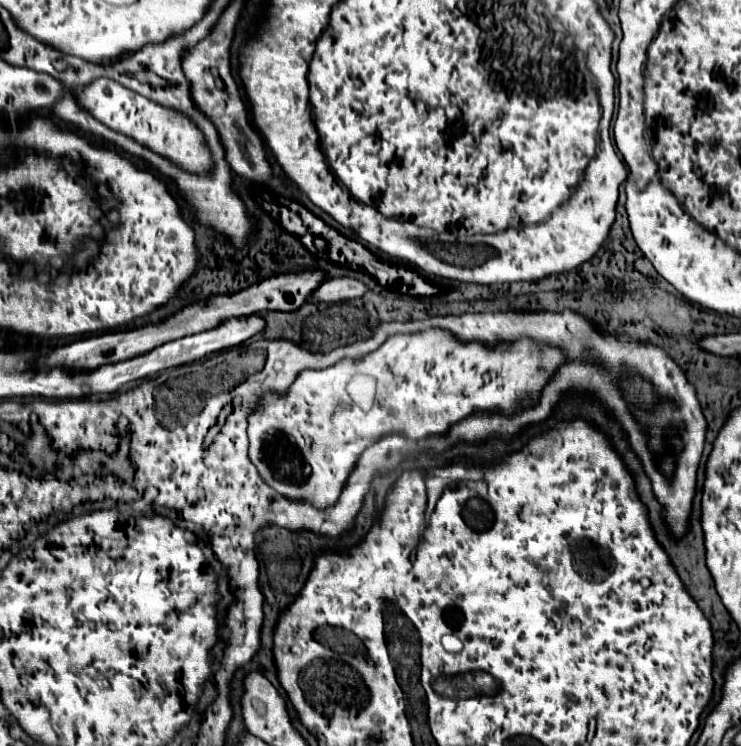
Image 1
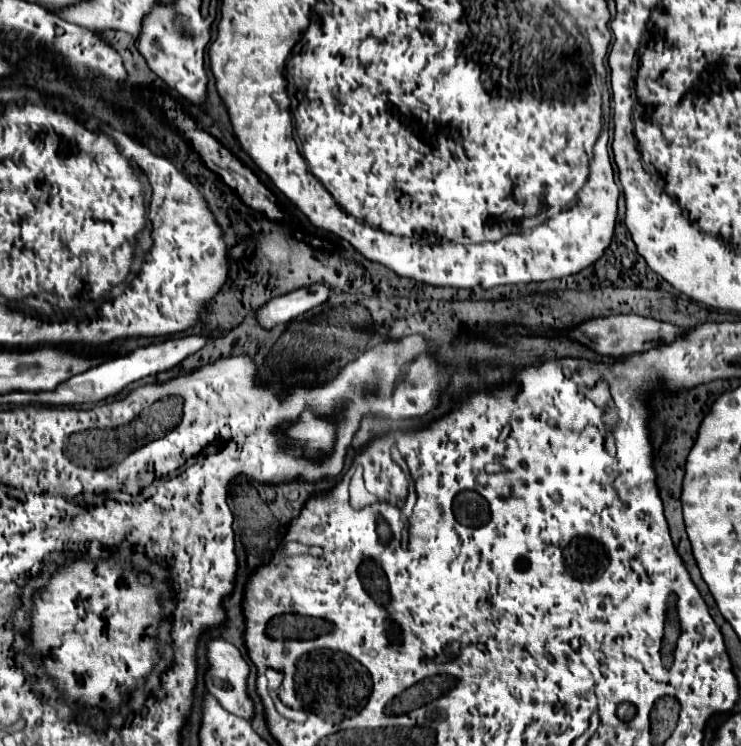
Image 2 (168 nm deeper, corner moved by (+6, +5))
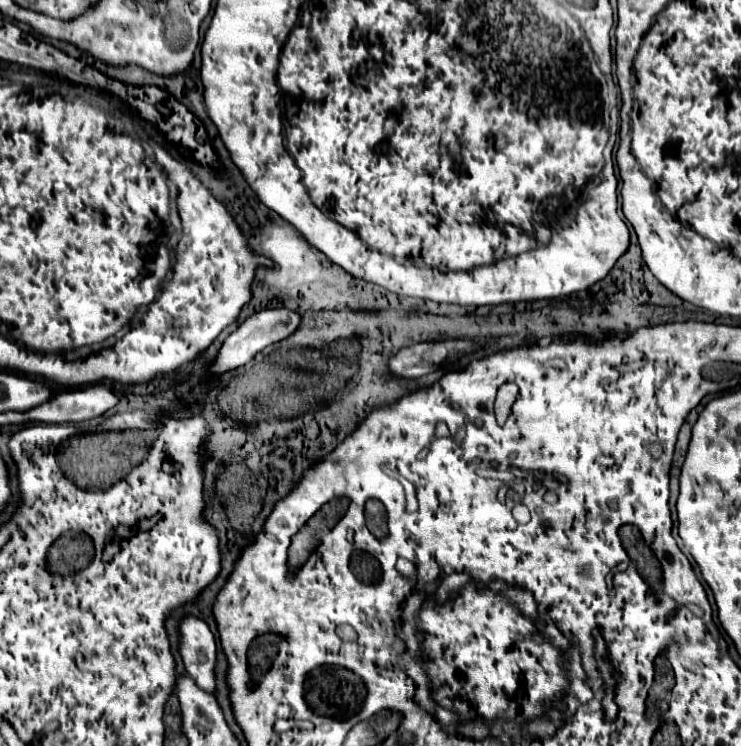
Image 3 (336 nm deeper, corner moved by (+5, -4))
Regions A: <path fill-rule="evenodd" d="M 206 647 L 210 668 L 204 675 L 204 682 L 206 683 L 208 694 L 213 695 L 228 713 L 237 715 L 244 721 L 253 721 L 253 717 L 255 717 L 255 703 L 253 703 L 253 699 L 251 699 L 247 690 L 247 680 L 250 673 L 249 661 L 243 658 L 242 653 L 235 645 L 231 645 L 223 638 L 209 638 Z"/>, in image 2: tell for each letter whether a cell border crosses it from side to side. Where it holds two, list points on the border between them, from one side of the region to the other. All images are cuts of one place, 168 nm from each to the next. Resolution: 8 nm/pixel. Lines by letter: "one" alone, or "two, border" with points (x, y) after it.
A: one

